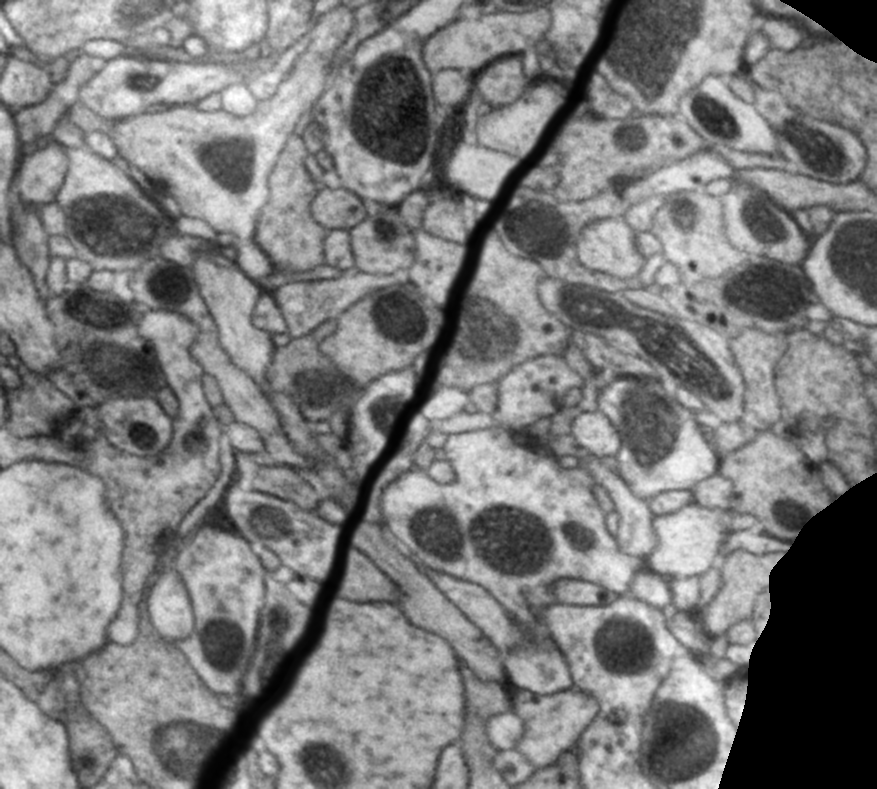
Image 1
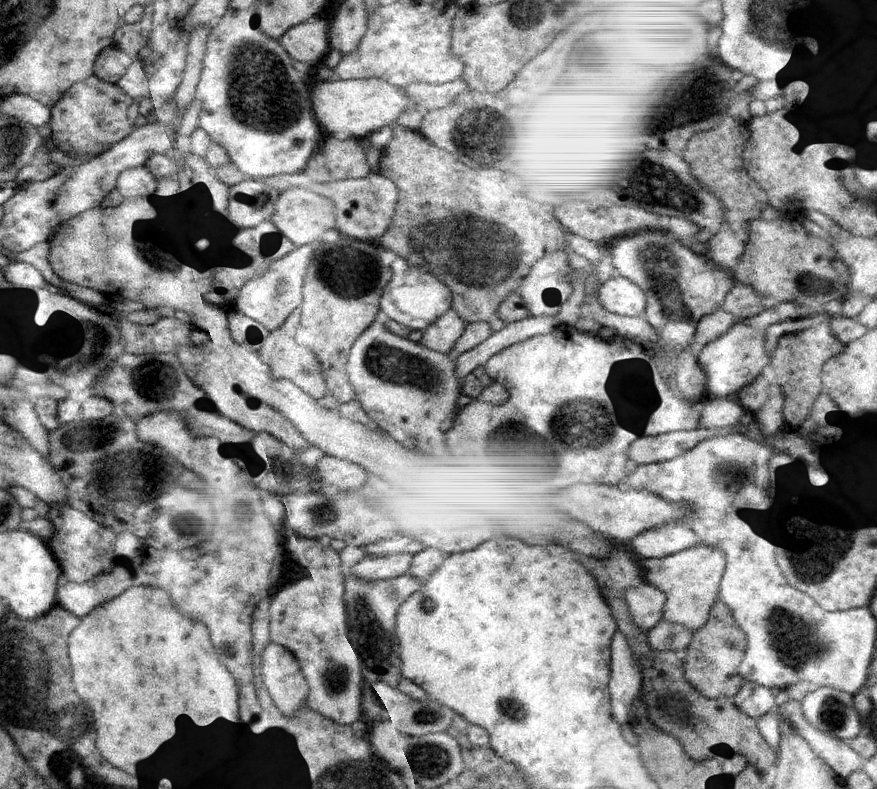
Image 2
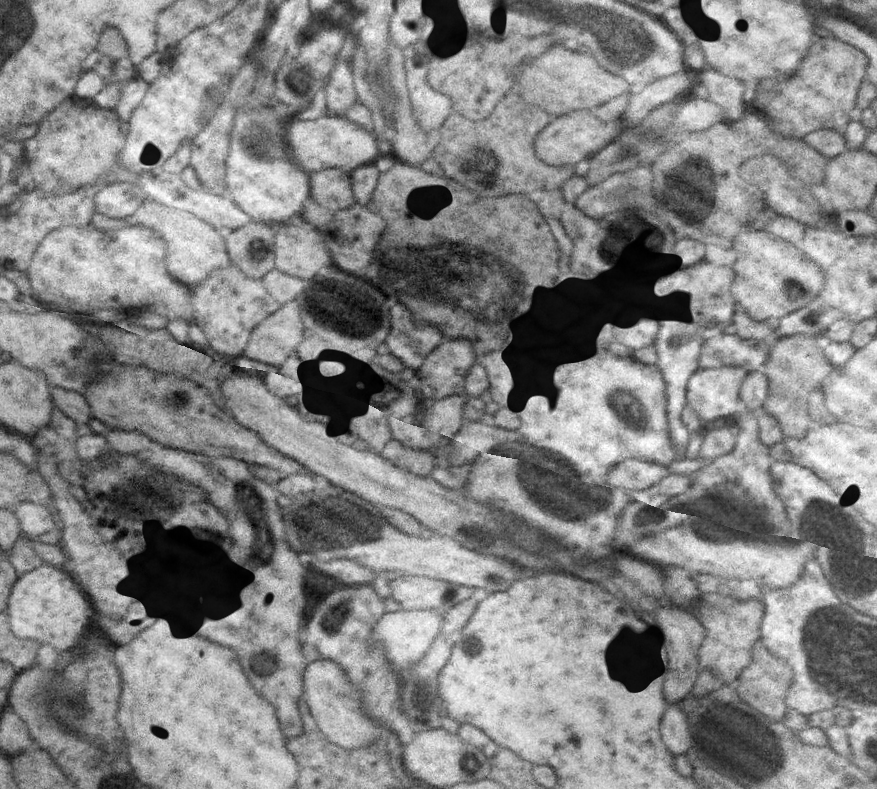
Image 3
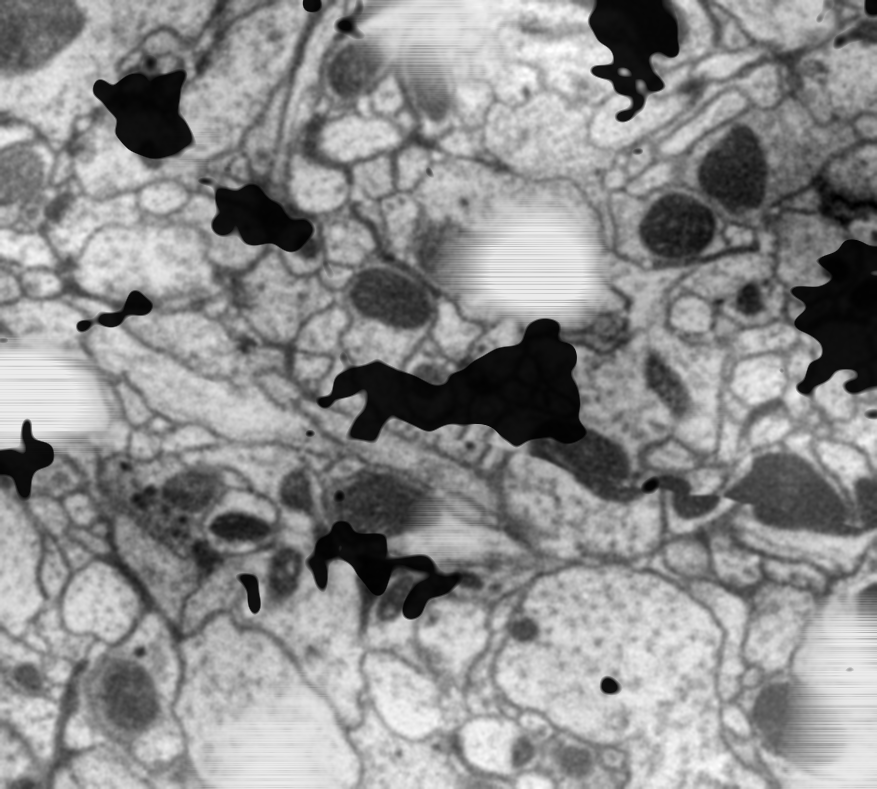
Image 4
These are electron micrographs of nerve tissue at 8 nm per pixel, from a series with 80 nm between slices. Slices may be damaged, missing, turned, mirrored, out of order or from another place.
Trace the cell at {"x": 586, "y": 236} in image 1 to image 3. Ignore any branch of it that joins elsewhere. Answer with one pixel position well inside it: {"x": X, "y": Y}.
{"x": 568, "y": 139}

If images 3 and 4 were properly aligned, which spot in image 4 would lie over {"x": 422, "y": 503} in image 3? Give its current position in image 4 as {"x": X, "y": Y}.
{"x": 476, "y": 488}

